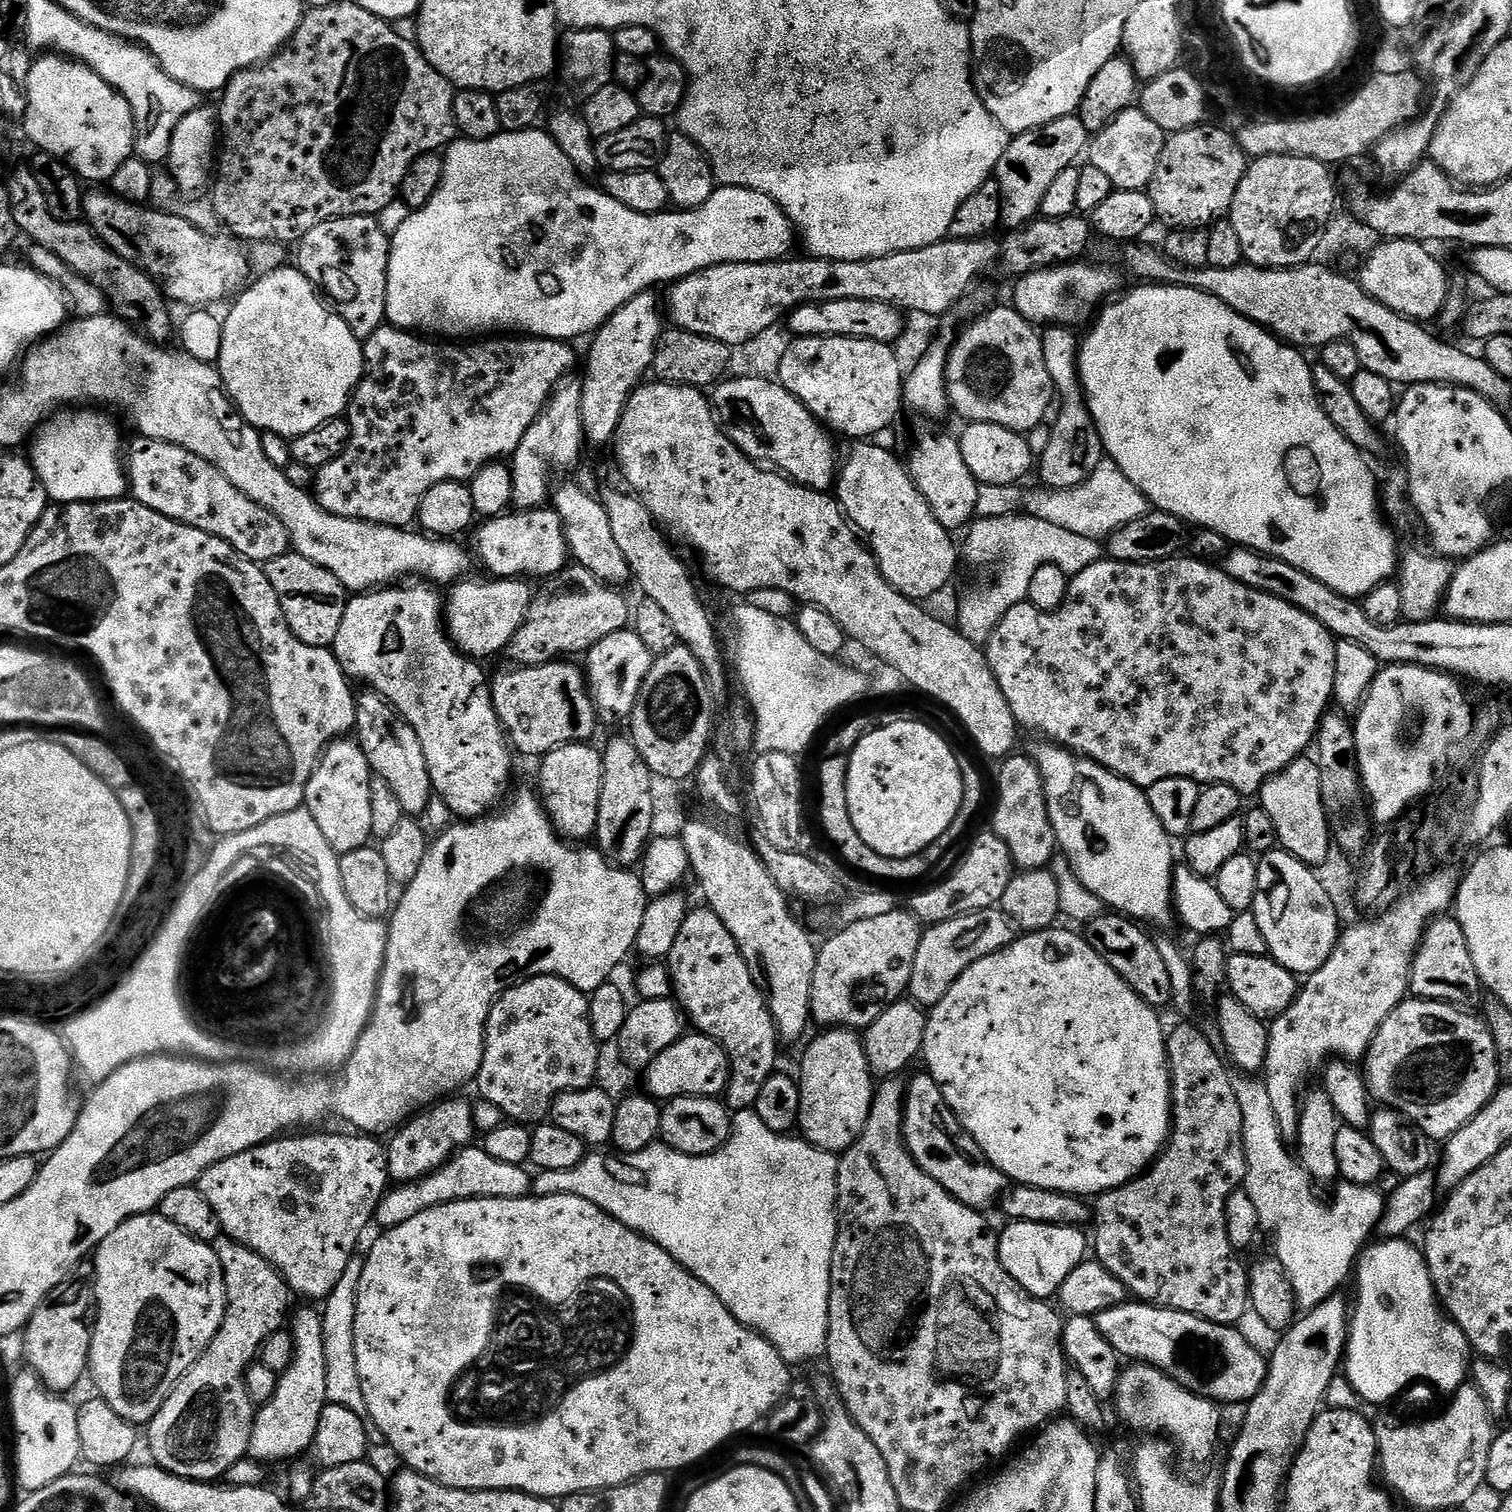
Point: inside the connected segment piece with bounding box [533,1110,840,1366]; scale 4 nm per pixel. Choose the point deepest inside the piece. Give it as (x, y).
(756, 1220)

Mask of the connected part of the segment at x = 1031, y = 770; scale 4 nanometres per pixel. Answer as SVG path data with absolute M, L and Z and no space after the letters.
M1013 754L1001 763L1004 765L1000 768L1000 793L996 796L990 828L998 838L1002 838L1002 842L1006 842L1013 865L1029 872L1035 868L1048 868L1053 856L1057 855L1058 845L1046 806L1042 774L1031 755L1020 755Z

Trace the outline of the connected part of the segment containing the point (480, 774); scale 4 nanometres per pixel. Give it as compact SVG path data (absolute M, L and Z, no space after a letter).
M408 582L403 586L389 586L353 595L346 606L346 614L342 614L342 626L338 626L338 638L334 638L331 649L336 653L342 670L349 678L353 681L361 680L364 686L367 686L371 691L382 694L382 698L389 700L402 714L402 718L406 722L410 722L410 726L414 726L414 734L418 734L418 742L422 742L422 754L426 754L426 766L430 770L435 795L444 800L446 806L450 806L453 817L464 822L471 822L489 815L509 795L508 787L512 784L512 756L514 757L514 749L508 739L508 733L504 731L504 727L500 724L496 707L492 701L492 686L489 673L484 673L476 665L479 663L473 657L456 651L456 646L452 643L446 631L446 616L442 611L442 596L439 596L435 591L439 592L431 583Z

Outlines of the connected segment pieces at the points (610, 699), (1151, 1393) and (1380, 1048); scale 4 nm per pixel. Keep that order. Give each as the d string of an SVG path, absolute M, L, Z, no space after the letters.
M631 630L609 634L607 638L602 638L602 642L598 642L587 652L588 686L593 700L596 701L596 711L601 717L631 717L642 686L646 682L646 676L652 669L653 659L652 652L646 650L642 638L638 638L638 634Z
M1132 1362L1121 1371L1114 1401L1120 1420L1136 1434L1160 1434L1165 1432L1167 1439L1180 1451L1184 1460L1192 1464L1204 1464L1216 1452L1220 1440L1220 1412L1216 1401L1204 1396L1196 1396L1178 1382L1174 1382L1163 1370L1152 1364Z
M1405 998L1382 1022L1362 1064L1373 1101L1408 1117L1433 1142L1458 1134L1502 1083L1488 1023L1468 1011L1440 1000Z

